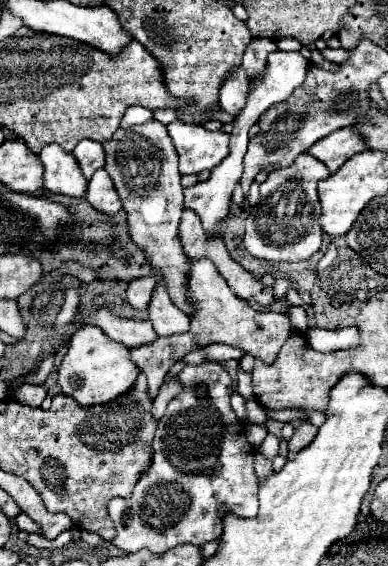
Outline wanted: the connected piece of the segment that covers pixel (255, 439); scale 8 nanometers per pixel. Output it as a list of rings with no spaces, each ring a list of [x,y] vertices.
[[[247,424],[247,428],[245,428],[245,436],[247,436],[249,444],[257,448],[257,446],[265,440],[265,436],[267,436],[267,428],[265,428],[265,426],[257,426],[257,424]]]

